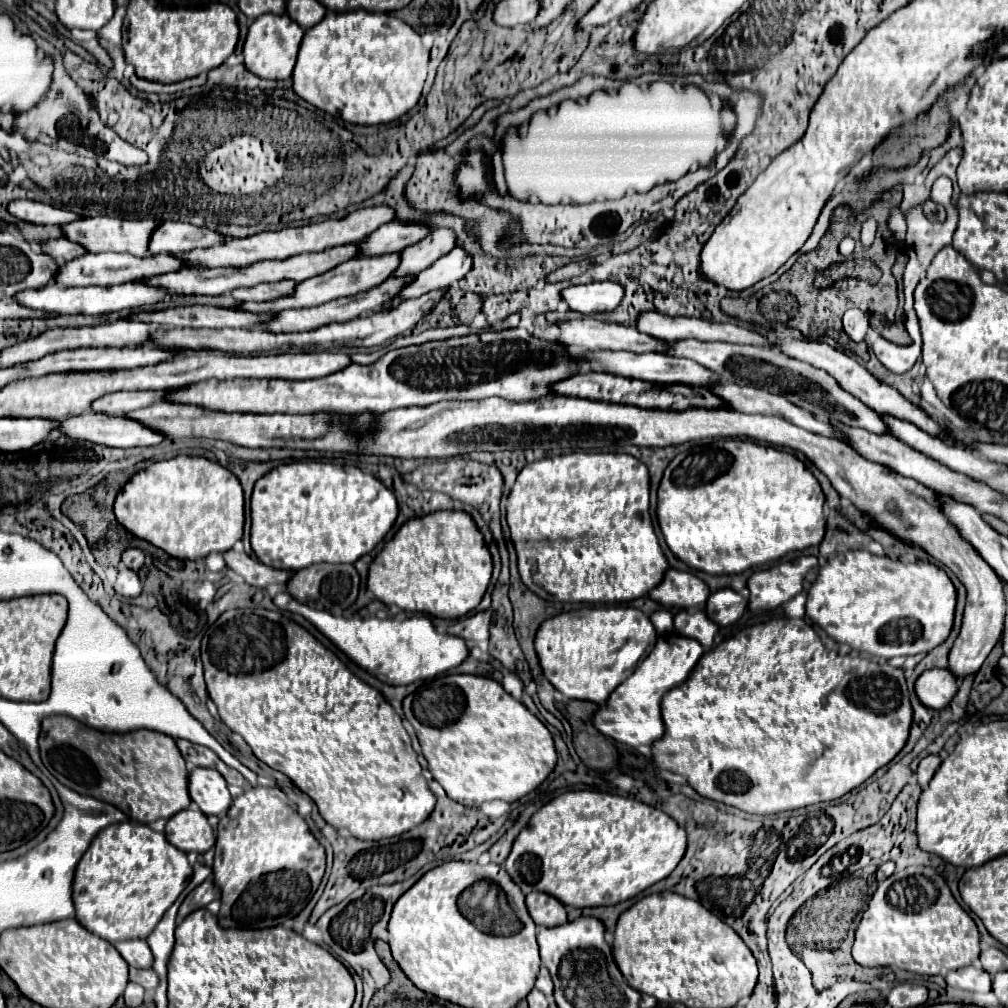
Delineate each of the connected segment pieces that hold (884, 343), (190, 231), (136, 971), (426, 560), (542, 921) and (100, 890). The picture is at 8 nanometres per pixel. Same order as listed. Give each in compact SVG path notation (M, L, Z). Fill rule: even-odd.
M882 336L876 338L876 342L872 344L872 348L874 348L876 358L878 358L888 370L892 370L892 372L896 372L896 374L908 372L908 370L914 366L916 358L920 356L920 350L918 350L916 346L898 346L898 344L882 338Z
M162 222L154 228L148 244L150 254L184 254L194 248L208 248L226 238L204 226L192 226L184 222Z
M130 968L130 982L140 984L144 990L154 990L158 986L158 976L154 970L140 970L140 968Z
M440 510L434 514L408 520L394 534L394 538L386 542L382 552L378 552L378 556L370 564L368 590L374 594L376 600L380 600L386 606L396 604L406 612L422 612L436 618L454 620L466 616L480 604L488 588L490 576L492 576L492 556L470 514L462 510Z
M528 894L526 906L536 926L554 928L566 924L566 908L556 898L550 898L550 894Z
M132 820L100 830L76 866L72 900L76 920L108 942L146 938L192 876L186 852L166 842L162 832Z

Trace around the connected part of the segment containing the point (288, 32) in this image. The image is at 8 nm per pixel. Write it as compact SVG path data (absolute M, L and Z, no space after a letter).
M262 14L248 28L248 36L244 42L244 52L242 52L246 68L252 74L256 74L260 78L268 78L268 80L290 78L294 64L296 64L296 54L298 54L302 36L304 36L304 30L294 20L286 18L286 14L282 14L282 16Z

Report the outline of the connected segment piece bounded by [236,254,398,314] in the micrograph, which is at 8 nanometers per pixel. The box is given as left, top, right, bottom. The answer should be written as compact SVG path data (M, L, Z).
M382 254L382 258L352 258L352 260L338 264L336 268L324 272L324 274L318 274L318 276L308 278L304 282L298 282L290 296L280 296L280 298L274 298L268 302L242 302L236 306L236 310L258 314L258 312L282 312L286 308L320 306L320 304L326 304L330 300L336 300L342 296L354 296L358 292L366 292L366 290L382 284L390 276L390 270L394 270L394 266L398 266L398 254Z

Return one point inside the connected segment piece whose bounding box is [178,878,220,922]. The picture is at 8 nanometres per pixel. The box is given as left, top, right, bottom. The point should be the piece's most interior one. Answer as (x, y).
(206, 891)

